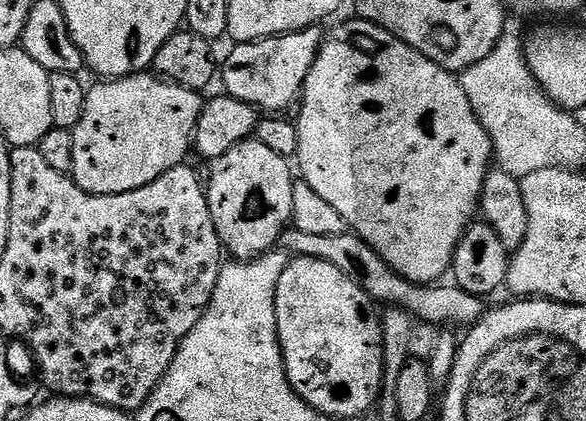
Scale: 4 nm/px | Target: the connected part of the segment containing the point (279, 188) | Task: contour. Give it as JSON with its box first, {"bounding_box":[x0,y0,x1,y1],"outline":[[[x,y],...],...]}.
{"bounding_box":[207,137,295,261],"outline":[[[250,137],[227,149],[223,157],[212,160],[211,167],[213,172],[209,179],[207,175],[207,194],[222,248],[228,254],[230,251],[233,254],[230,256],[237,261],[257,259],[266,251],[274,250],[293,218],[291,193],[295,171],[290,160],[267,149],[256,137]]]}

